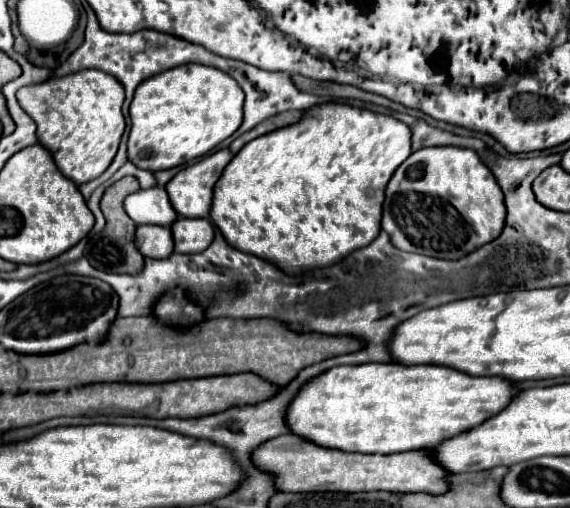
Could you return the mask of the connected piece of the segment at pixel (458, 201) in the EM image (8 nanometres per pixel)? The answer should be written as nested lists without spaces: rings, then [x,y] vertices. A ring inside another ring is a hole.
[[[430,146],[412,152],[386,188],[382,230],[404,252],[458,260],[502,232],[506,218],[500,186],[482,158],[460,146]]]

